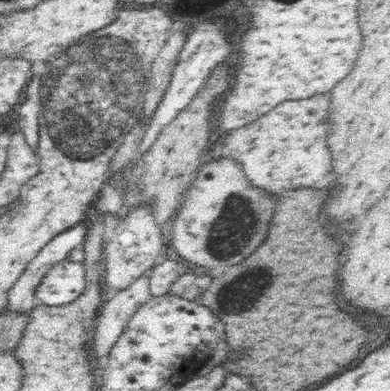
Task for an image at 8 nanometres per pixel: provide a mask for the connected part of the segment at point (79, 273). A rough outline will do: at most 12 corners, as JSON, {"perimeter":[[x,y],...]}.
{"perimeter":[[68,258],[47,271],[35,295],[48,306],[83,293],[83,262]]}

